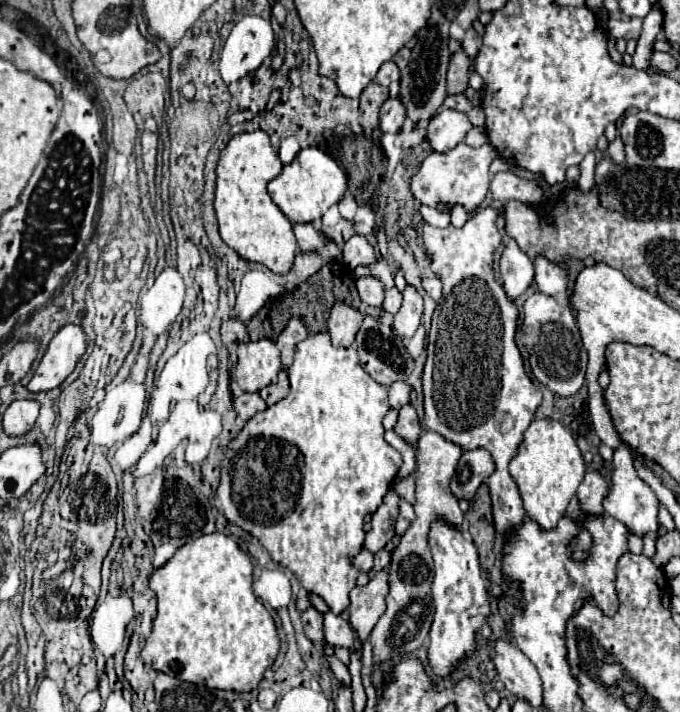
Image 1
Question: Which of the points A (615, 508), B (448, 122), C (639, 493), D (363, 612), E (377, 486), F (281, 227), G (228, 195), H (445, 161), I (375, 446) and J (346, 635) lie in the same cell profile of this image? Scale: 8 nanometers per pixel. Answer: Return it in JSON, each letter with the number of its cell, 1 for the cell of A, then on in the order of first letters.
{"A":1,"B":2,"C":1,"D":3,"E":4,"F":5,"G":5,"H":6,"I":4,"J":7}

